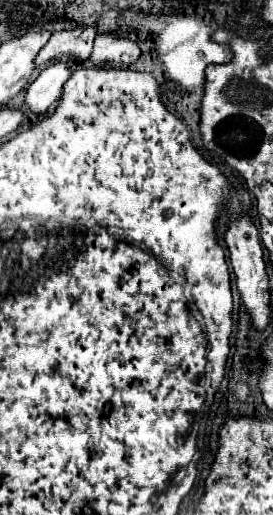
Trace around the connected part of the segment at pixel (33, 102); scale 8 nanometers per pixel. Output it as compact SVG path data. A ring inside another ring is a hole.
M51 62L47 68L41 70L37 80L29 84L25 102L29 104L33 114L45 114L47 108L61 100L63 84L67 82L71 70L67 62Z

